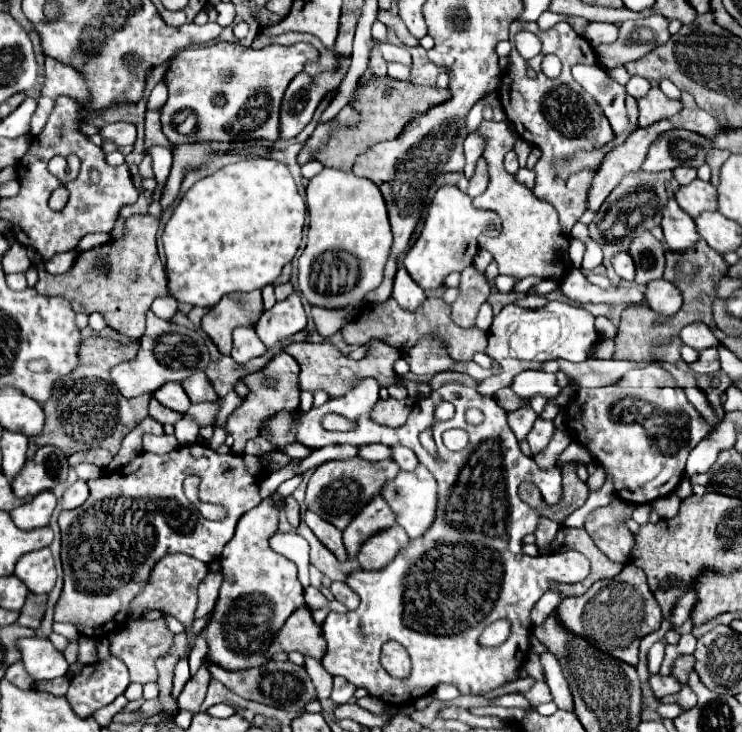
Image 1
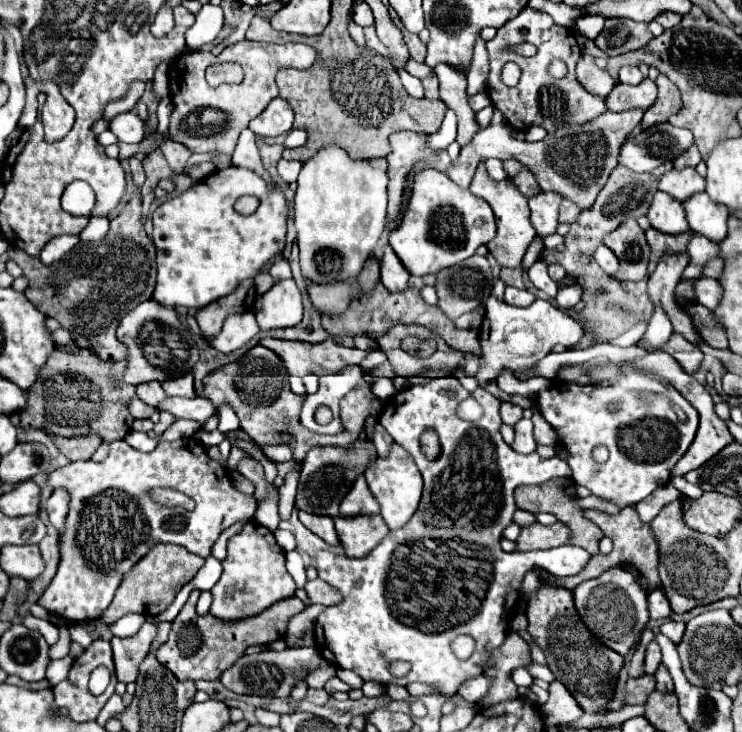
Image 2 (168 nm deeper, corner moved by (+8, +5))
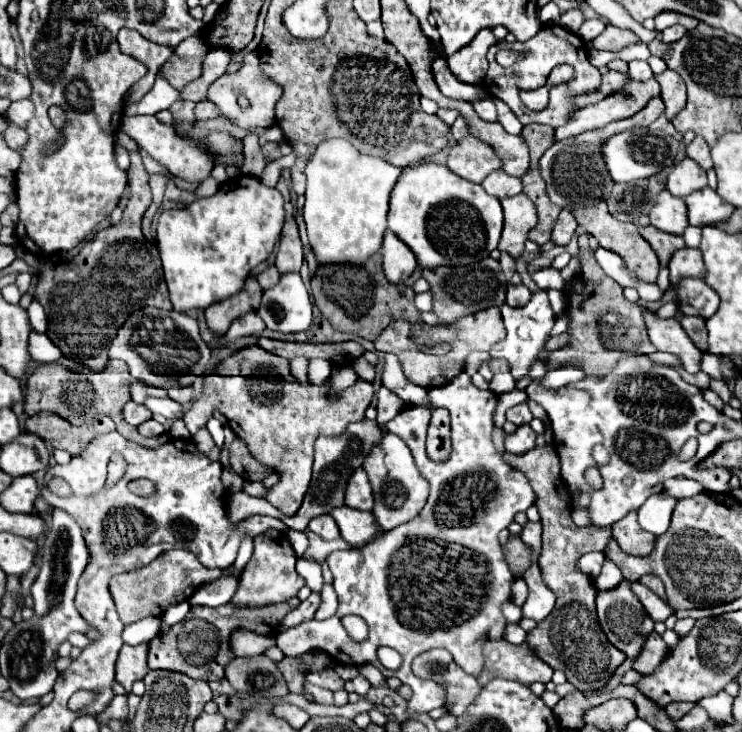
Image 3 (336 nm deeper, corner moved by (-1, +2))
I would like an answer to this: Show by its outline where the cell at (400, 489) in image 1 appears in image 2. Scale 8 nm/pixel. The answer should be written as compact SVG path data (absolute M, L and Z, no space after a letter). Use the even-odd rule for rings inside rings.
M393 445L387 459L377 459L373 465L367 467L365 479L367 479L367 485L373 493L373 497L381 505L381 517L385 519L389 529L399 529L401 525L405 525L409 521L409 517L413 517L413 513L417 511L417 505L419 505L419 499L421 499L423 477L419 473L413 457L409 457L409 453L405 453L405 449L401 449L399 445Z

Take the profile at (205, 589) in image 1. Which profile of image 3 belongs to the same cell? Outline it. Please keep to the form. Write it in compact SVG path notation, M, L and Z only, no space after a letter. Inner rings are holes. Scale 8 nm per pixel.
M292 598L282 604L272 604L272 606L254 606L254 608L238 608L234 604L224 604L218 608L208 608L208 606L192 606L186 618L178 624L174 624L170 630L160 632L152 642L150 642L150 654L148 654L148 668L150 670L174 670L182 672L190 678L198 680L222 680L224 678L224 668L232 660L230 652L230 634L238 628L246 628L258 634L276 634L278 624L282 618L294 610L300 604L298 598ZM186 660L202 660L202 664L190 664Z

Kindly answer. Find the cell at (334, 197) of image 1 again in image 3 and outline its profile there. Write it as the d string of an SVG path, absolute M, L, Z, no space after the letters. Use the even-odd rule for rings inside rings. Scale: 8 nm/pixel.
M332 138L318 144L314 158L306 164L304 222L310 246L320 264L362 264L380 250L386 232L390 192L400 174L402 168L396 168L382 158L360 154L348 140Z

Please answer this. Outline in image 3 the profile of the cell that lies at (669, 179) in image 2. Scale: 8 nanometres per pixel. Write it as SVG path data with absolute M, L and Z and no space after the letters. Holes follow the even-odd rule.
M688 156L672 168L672 172L668 174L668 180L666 180L668 192L678 196L678 198L684 198L690 192L704 188L704 186L706 186L706 170L702 170Z

